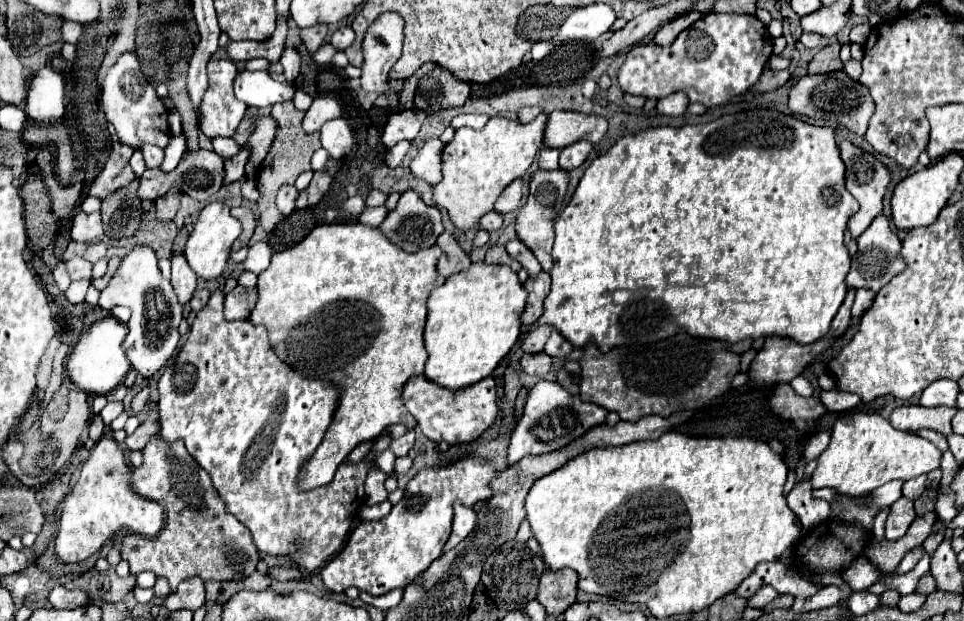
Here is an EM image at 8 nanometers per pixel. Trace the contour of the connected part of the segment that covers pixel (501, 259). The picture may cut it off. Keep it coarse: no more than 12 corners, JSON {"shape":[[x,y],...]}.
{"shape":[[489,247],[487,265],[507,265],[515,273],[521,269],[509,259],[505,247]]}

